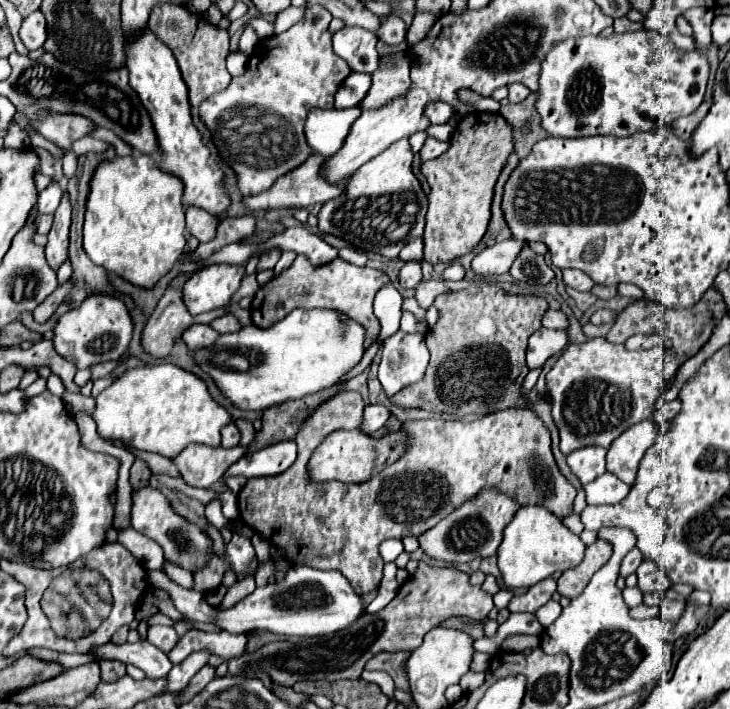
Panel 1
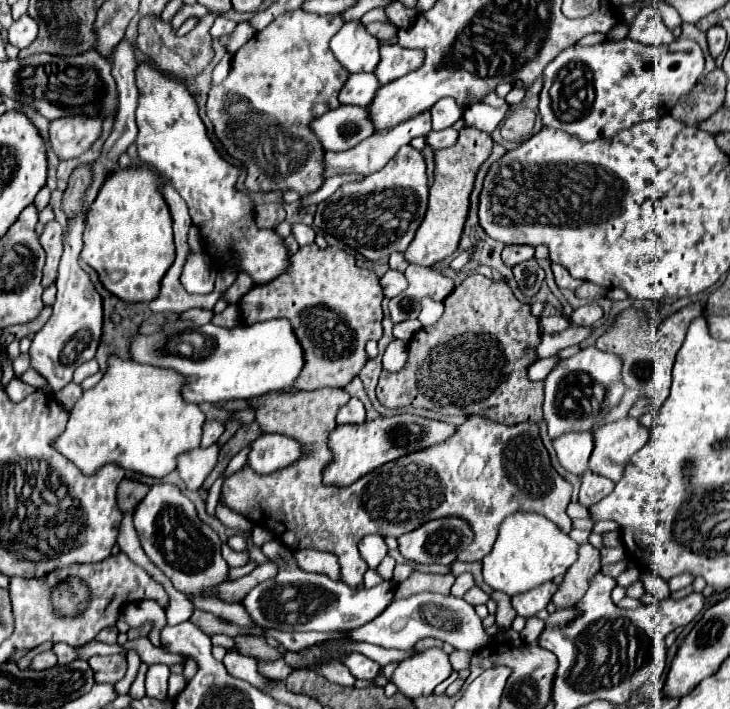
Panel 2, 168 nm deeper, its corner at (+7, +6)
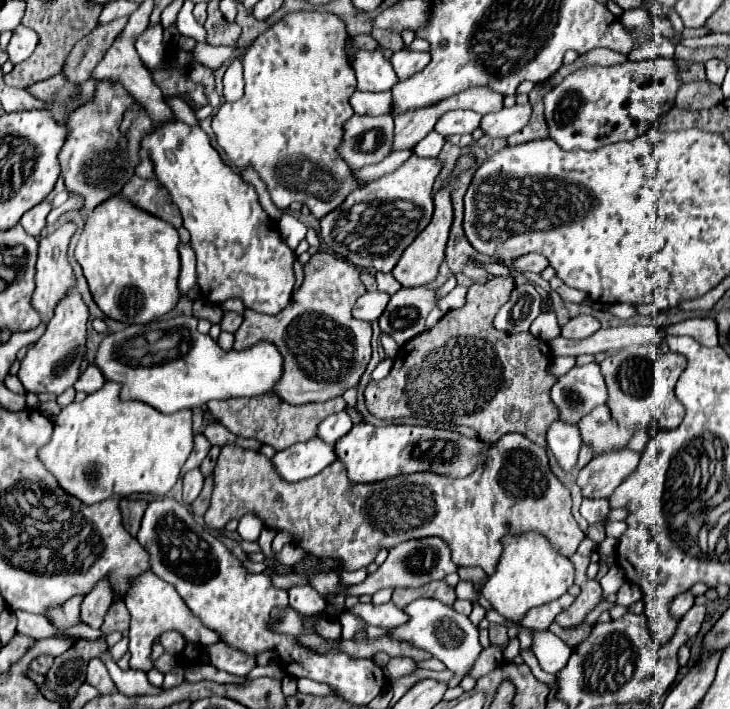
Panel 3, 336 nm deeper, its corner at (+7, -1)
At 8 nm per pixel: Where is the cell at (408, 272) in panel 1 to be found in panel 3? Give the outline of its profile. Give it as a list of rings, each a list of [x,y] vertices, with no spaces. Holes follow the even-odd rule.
[[[379,290],[377,292],[367,292],[357,300],[357,304],[353,308],[353,316],[359,318],[359,320],[373,322],[383,314],[383,310],[389,304],[389,298],[391,296],[387,292],[379,292]]]

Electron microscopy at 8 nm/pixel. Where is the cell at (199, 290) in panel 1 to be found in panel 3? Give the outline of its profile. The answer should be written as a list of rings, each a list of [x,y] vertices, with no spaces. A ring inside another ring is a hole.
[[[179,246],[181,252],[181,274],[179,274],[179,290],[183,296],[187,296],[193,288],[197,288],[197,268],[195,268],[195,252],[193,248]]]

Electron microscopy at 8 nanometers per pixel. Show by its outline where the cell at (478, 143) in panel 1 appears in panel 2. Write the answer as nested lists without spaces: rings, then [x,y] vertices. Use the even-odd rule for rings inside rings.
[[[465,127],[461,129],[459,139],[453,147],[435,151],[435,181],[429,191],[429,209],[415,233],[415,239],[405,251],[407,263],[419,267],[433,267],[457,249],[469,211],[469,195],[473,189],[473,181],[479,165],[489,157],[491,147],[493,139],[487,133],[475,127]]]

